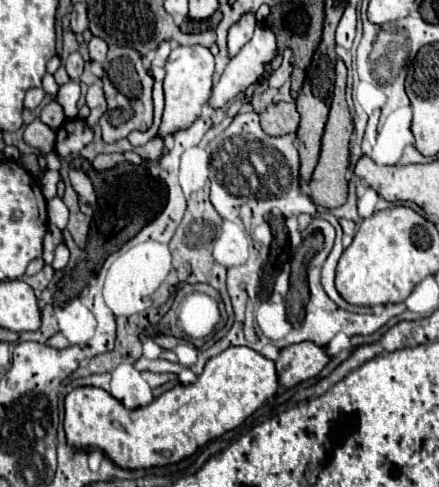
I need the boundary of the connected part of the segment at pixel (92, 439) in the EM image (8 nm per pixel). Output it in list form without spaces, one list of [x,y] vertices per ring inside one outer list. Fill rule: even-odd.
[[[229,347],[217,357],[205,363],[203,373],[191,385],[177,385],[145,407],[127,409],[119,399],[101,387],[75,387],[65,397],[65,437],[71,451],[91,451],[99,449],[115,465],[123,469],[149,469],[165,467],[189,459],[207,441],[221,437],[223,433],[239,427],[249,415],[253,415],[269,397],[277,391],[277,375],[273,361],[265,359],[261,353],[249,347]]]

